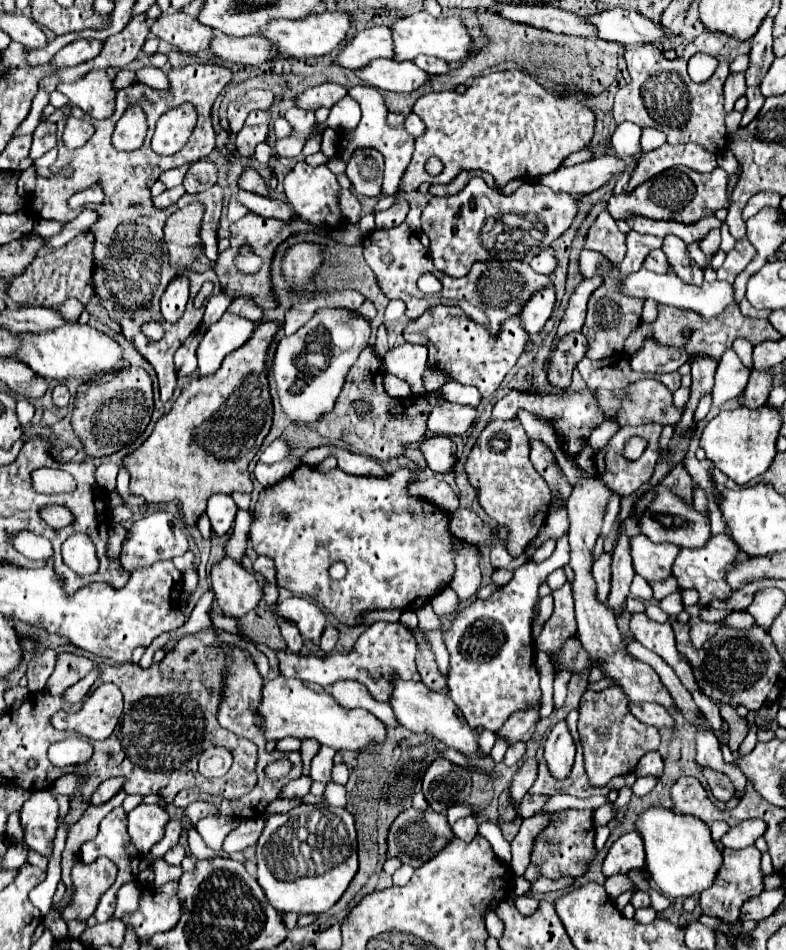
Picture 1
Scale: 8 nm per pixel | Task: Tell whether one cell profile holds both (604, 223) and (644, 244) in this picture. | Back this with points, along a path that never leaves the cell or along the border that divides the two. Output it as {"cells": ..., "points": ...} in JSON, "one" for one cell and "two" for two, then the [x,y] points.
{"cells":"two","points":[[618,266],[624,261],[624,258],[626,257],[627,234]]}

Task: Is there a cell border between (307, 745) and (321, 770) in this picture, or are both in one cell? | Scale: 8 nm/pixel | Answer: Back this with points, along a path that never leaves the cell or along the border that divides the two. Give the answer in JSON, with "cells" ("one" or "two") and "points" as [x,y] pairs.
{"cells":"two","points":[[310,775],[312,760],[318,755],[321,745]]}

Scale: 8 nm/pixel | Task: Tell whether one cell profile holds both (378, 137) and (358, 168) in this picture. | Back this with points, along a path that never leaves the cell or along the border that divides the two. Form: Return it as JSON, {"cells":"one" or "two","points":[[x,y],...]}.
{"cells":"two","points":[[347,163],[351,161],[351,157],[359,149],[374,149],[380,152],[384,157],[385,164],[382,182],[383,194]]}

